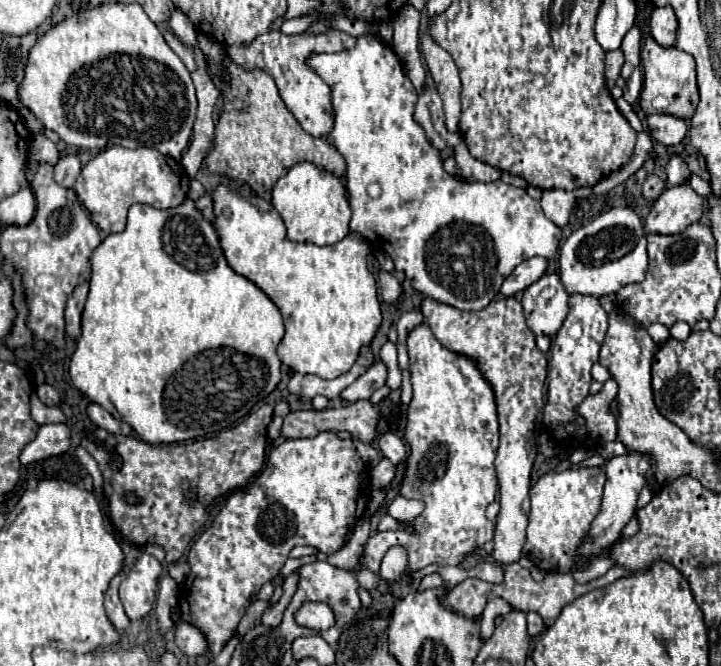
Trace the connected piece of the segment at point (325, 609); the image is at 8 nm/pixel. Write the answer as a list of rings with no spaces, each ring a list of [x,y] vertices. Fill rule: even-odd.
[[[308,601],[306,605],[302,605],[302,609],[296,613],[296,621],[308,629],[316,629],[316,631],[324,631],[330,625],[334,625],[334,613],[328,605],[322,603],[312,603]]]

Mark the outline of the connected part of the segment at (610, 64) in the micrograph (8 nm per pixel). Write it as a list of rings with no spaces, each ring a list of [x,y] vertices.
[[[614,49],[614,51],[606,53],[606,85],[608,85],[608,89],[614,87],[618,75],[620,75],[622,63],[624,63],[622,49]]]

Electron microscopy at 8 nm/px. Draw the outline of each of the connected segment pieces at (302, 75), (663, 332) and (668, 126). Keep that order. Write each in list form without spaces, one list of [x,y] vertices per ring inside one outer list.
[[[272,29],[260,37],[256,37],[248,45],[228,47],[228,55],[234,63],[238,63],[244,71],[262,69],[272,75],[278,83],[280,97],[286,105],[290,105],[292,115],[298,119],[300,127],[312,137],[324,137],[334,127],[334,109],[332,109],[332,91],[330,87],[304,63],[310,53],[322,51],[342,51],[352,49],[356,45],[356,37],[344,31],[328,31],[322,35],[284,35],[278,29]]]
[[[660,323],[650,325],[650,327],[648,327],[648,333],[650,333],[650,337],[654,339],[654,343],[656,343],[656,345],[666,343],[666,341],[668,341],[668,337],[670,337],[668,327],[664,327],[664,325],[660,325]]]
[[[666,113],[648,117],[648,133],[652,139],[656,139],[662,145],[678,145],[684,139],[686,131],[688,131],[686,121],[680,117]]]

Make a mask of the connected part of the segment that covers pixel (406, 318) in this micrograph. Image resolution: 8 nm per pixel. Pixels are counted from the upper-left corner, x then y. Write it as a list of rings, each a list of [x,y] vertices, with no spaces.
[[[412,309],[412,311],[404,311],[398,319],[398,365],[400,369],[408,369],[408,355],[406,355],[406,339],[410,335],[410,331],[420,325],[424,321],[422,313],[418,309]]]

